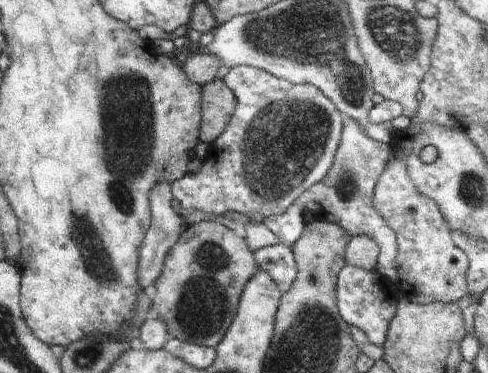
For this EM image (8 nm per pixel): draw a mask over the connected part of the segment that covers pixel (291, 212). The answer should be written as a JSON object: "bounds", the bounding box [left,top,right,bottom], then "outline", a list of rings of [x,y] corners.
{"bounds":[263,118,402,282],"outline":[[[345,118],[343,137],[340,139],[340,147],[336,151],[332,169],[328,171],[323,181],[303,191],[287,211],[266,217],[263,221],[265,227],[275,233],[281,243],[291,246],[303,232],[305,223],[303,213],[307,210],[310,211],[313,219],[340,224],[350,237],[371,235],[379,245],[379,265],[376,266],[376,271],[393,282],[401,282],[402,268],[398,260],[399,243],[396,239],[396,232],[393,231],[388,221],[379,215],[374,203],[377,182],[390,158],[390,145],[369,136],[365,132],[365,127],[361,127],[361,123]]]}

